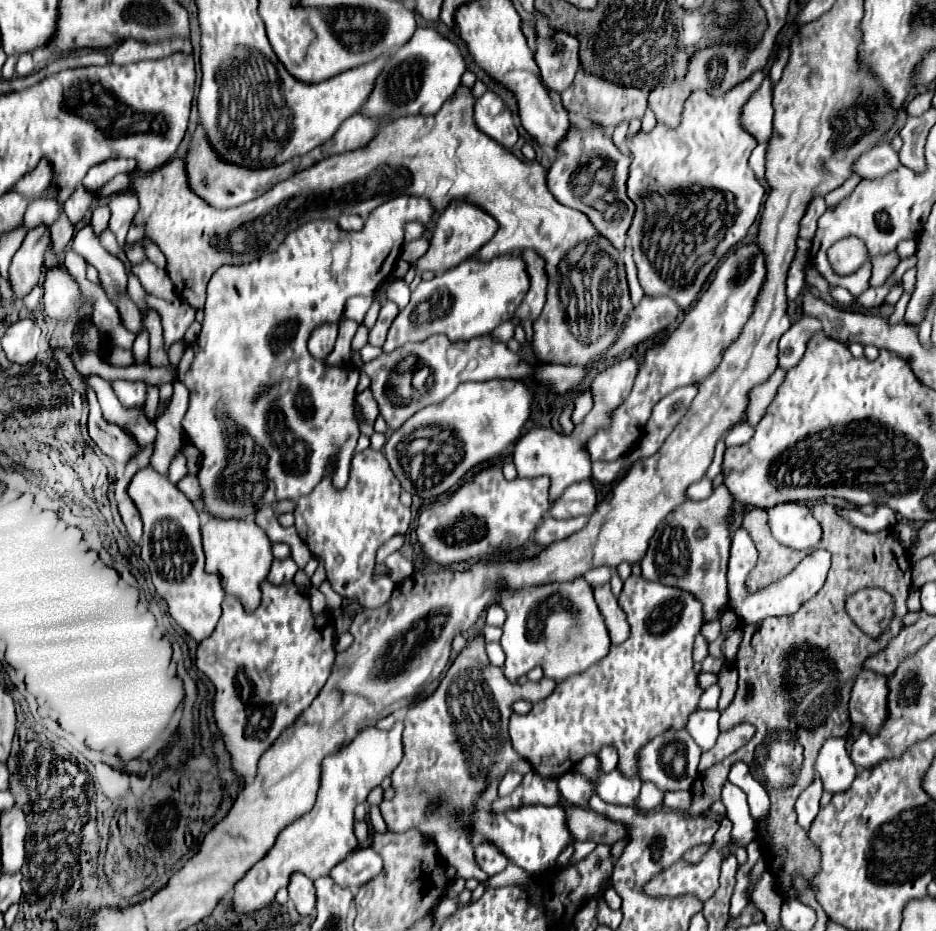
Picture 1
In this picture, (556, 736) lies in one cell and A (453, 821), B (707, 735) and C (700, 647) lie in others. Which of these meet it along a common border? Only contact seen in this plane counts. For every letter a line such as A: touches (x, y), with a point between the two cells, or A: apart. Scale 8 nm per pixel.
A: touches (513, 746)
B: touches (688, 716)
C: touches (692, 648)

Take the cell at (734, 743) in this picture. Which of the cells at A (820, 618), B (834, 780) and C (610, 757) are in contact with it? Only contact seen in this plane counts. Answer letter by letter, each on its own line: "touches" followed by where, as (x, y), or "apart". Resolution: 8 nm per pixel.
A: touches (729, 754)
B: apart
C: apart

